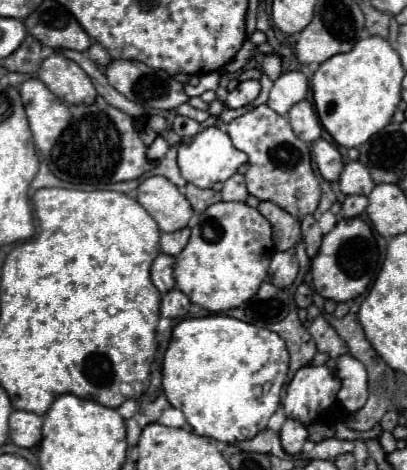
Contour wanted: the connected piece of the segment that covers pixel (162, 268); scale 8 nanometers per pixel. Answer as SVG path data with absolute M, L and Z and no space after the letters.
M160 253L152 263L152 283L160 293L166 293L174 287L174 277L172 277L174 263L176 259L166 253Z

